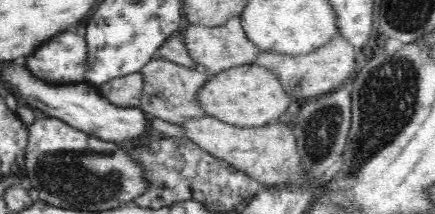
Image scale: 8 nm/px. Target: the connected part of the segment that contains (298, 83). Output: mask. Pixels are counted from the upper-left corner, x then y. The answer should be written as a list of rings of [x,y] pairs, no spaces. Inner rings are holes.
[[[336,35],[335,39],[325,47],[308,55],[286,55],[276,52],[259,52],[254,63],[265,67],[277,75],[283,88],[290,95],[304,97],[304,100],[318,99],[318,97],[332,92],[344,85],[344,79],[350,77],[356,63],[356,51],[353,46]]]

